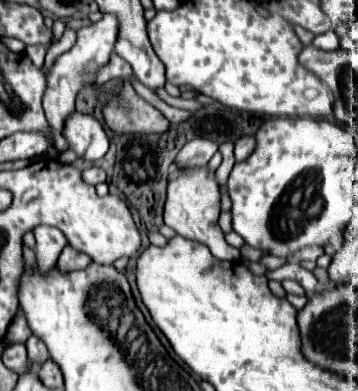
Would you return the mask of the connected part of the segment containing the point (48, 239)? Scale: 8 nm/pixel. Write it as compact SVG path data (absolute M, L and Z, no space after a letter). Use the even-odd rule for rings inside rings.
M40 225L34 229L36 237L36 261L42 271L48 271L50 267L56 265L62 249L66 247L66 237L60 229Z

